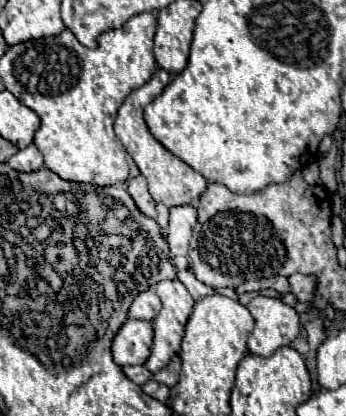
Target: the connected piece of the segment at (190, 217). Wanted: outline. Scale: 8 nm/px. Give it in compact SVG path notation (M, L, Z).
M172 206L170 224L168 224L168 244L172 256L186 256L192 230L196 226L196 208L194 206Z

